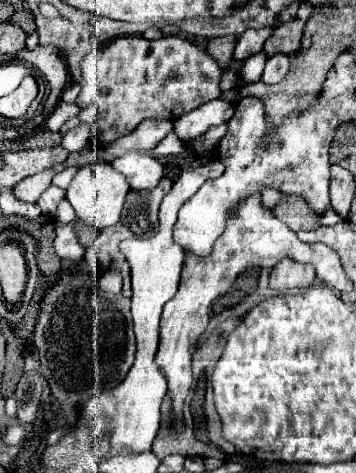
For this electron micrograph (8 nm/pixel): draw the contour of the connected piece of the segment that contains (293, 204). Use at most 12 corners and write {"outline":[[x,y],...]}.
{"outline":[[281,194],[273,214],[291,230],[313,230],[319,214],[309,210],[305,198]]}

